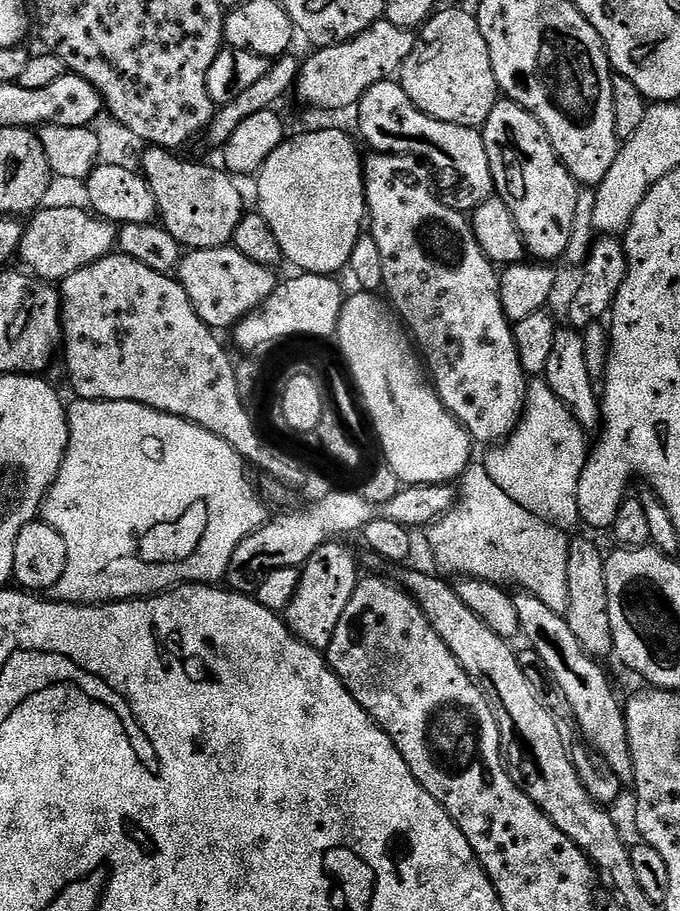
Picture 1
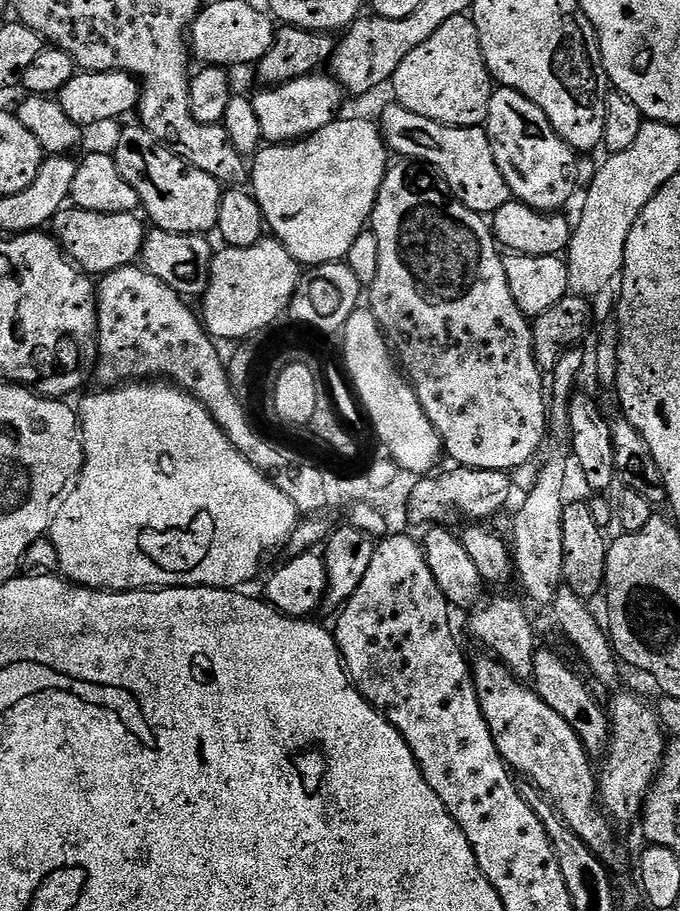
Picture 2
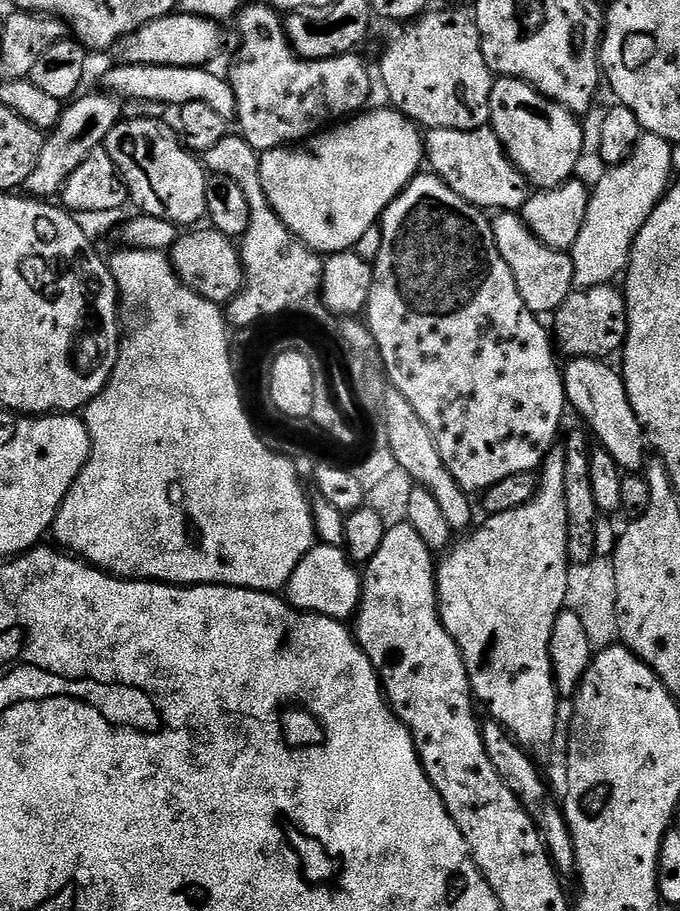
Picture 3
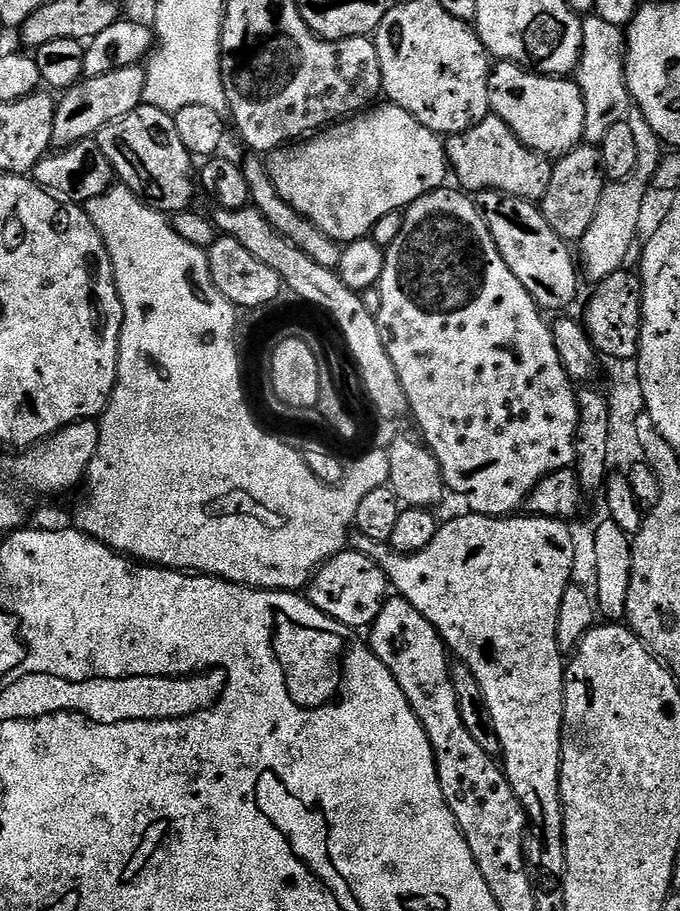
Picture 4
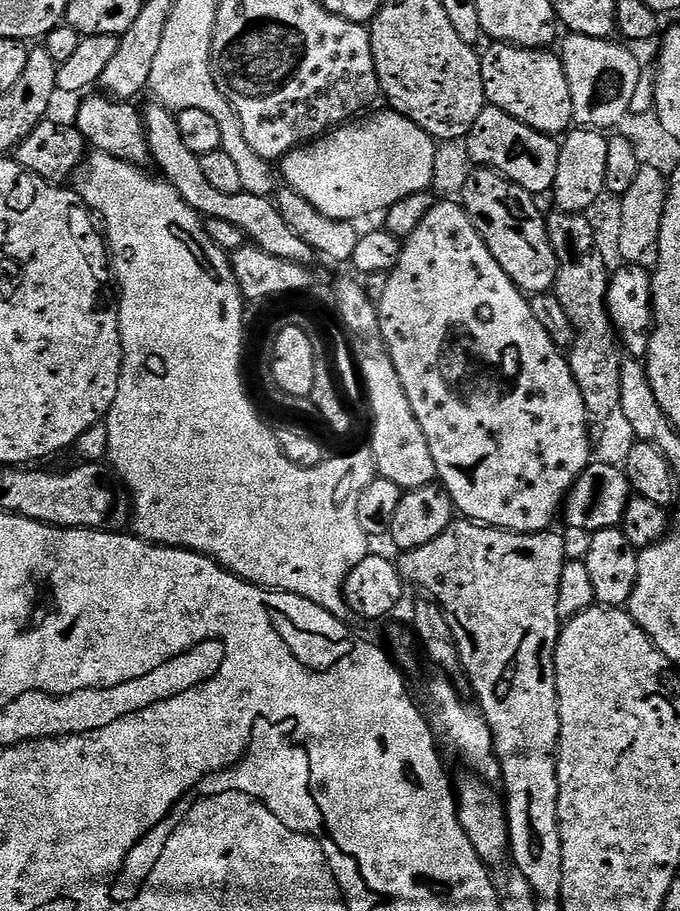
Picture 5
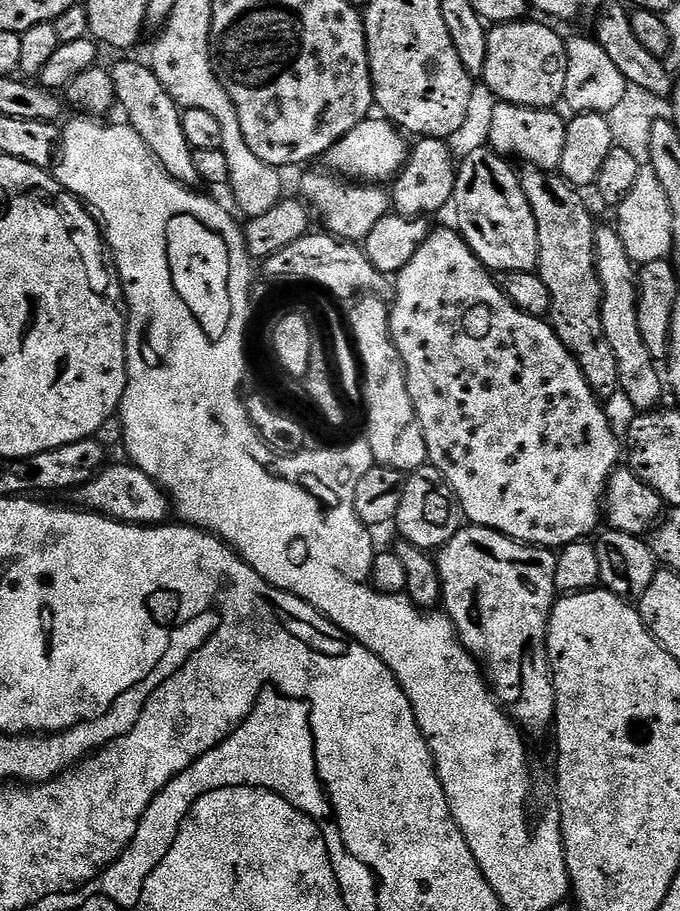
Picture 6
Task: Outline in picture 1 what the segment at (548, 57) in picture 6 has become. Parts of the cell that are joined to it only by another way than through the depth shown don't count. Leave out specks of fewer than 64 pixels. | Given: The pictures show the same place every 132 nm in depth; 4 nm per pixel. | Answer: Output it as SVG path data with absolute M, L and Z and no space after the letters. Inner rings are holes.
M507 98L497 99L490 118L483 126L486 158L490 158L490 174L496 187L495 195L510 210L524 240L527 255L536 262L556 262L565 255L574 230L574 209L578 206L578 185L566 166L556 157L554 146L538 118Z

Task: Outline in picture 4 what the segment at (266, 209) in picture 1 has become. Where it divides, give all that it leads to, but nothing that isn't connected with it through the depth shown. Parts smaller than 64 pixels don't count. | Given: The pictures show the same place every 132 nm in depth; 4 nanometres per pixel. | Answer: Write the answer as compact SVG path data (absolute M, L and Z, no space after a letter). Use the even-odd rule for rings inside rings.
M384 102L347 119L341 120L299 142L267 153L268 173L278 186L278 194L298 214L302 214L331 240L351 242L365 239L378 218L400 212L418 198L445 187L450 176L446 144L437 133L431 132L397 104Z

